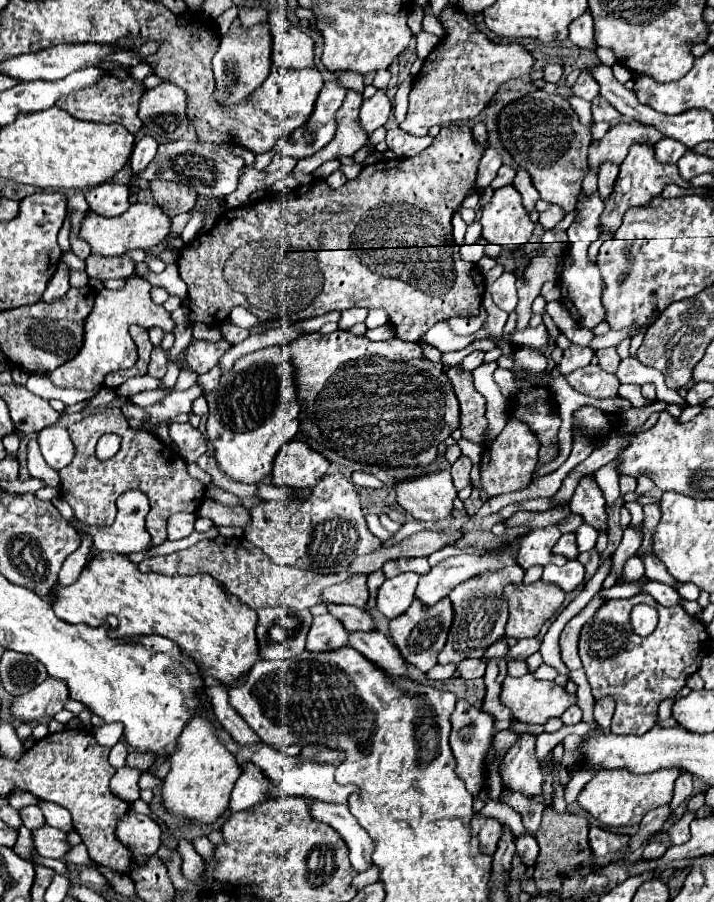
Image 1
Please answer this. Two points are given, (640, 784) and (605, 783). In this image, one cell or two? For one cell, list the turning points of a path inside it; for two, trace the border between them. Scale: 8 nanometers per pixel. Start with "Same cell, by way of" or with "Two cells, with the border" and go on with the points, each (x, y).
Same cell, by way of (622, 789)

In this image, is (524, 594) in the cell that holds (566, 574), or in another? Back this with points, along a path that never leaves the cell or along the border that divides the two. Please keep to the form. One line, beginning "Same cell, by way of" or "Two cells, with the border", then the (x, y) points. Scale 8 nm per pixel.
Two cells, with the border (540, 580), (543, 581), (543, 583), (558, 585), (562, 589), (562, 592), (565, 592), (566, 594)

